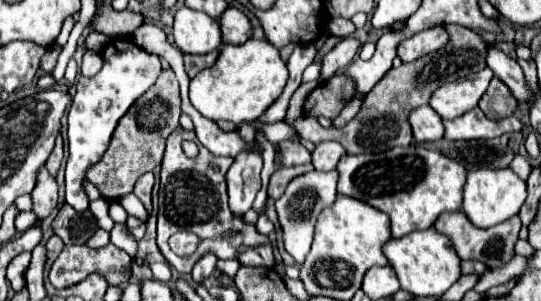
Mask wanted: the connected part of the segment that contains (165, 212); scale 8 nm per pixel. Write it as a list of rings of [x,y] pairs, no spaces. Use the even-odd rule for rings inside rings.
[[[173,131],[167,137],[167,147],[165,147],[165,155],[163,155],[163,163],[161,163],[161,189],[159,189],[159,223],[157,223],[157,245],[161,249],[161,253],[167,257],[167,261],[179,271],[179,273],[191,273],[193,263],[201,259],[203,253],[207,251],[215,251],[215,247],[223,247],[223,243],[269,243],[267,235],[259,235],[257,229],[253,225],[245,225],[239,219],[235,219],[229,211],[227,205],[227,189],[225,189],[225,173],[231,167],[233,159],[231,157],[213,157],[203,145],[199,147],[199,155],[195,159],[189,159],[183,149],[181,143],[183,141],[195,141],[195,133],[193,131]],[[213,161],[213,165],[217,165],[219,169],[213,171],[213,167],[209,167],[209,163]],[[177,231],[191,231],[199,237],[199,247],[191,257],[177,257],[171,249],[169,249],[169,237]],[[223,233],[233,233],[233,237],[223,235]]]

